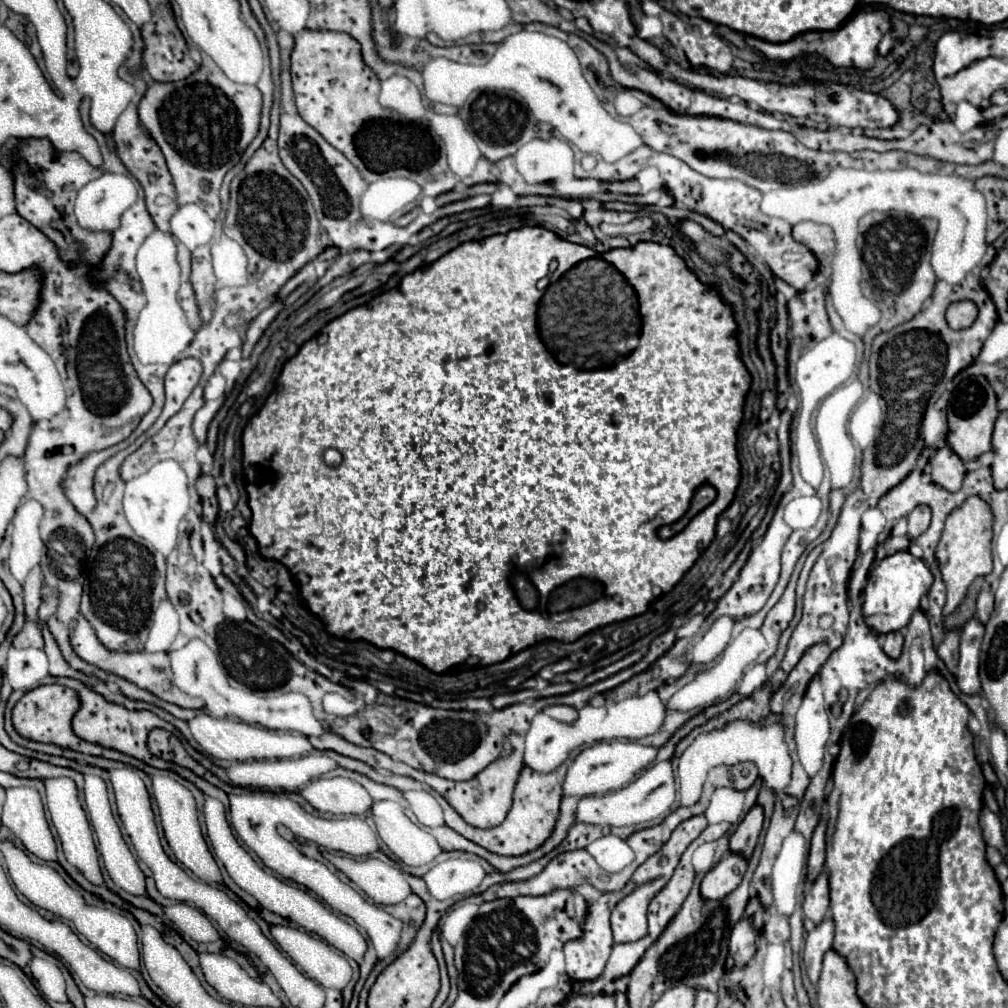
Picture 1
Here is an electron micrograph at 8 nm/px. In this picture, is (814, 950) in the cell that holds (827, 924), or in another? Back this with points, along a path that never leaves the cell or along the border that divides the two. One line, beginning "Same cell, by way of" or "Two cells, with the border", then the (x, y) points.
Same cell, by way of (814, 947)

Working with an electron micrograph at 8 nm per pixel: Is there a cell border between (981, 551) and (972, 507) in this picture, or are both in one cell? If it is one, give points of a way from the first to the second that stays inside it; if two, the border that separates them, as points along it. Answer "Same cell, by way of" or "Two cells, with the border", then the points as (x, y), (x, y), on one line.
Same cell, by way of (978, 531)

